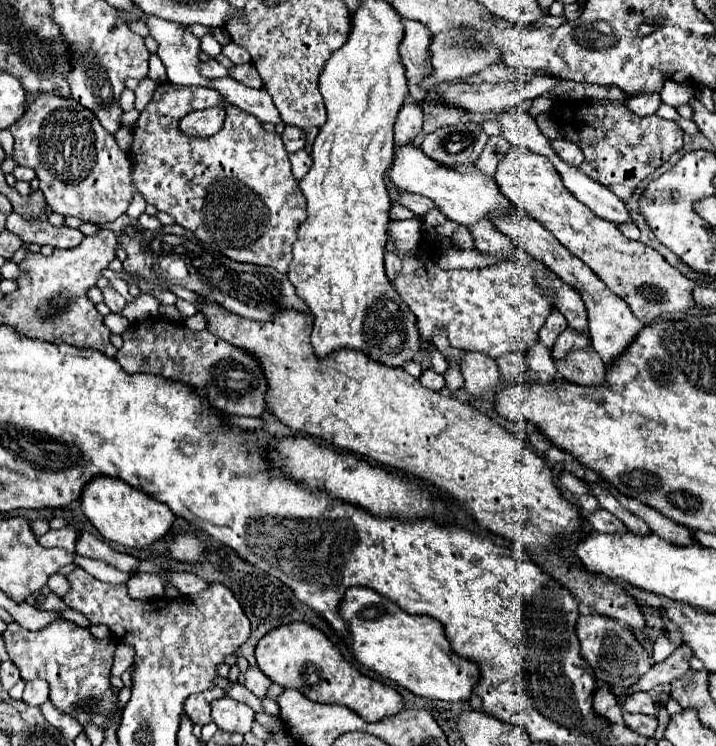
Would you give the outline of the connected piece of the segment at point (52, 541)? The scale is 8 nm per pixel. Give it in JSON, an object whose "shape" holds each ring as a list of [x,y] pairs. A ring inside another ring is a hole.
{"shape":[[[67,525],[67,527],[57,529],[57,531],[47,531],[45,535],[39,537],[39,543],[43,547],[61,547],[69,553],[75,553],[77,539],[79,539],[79,531],[73,525]]]}

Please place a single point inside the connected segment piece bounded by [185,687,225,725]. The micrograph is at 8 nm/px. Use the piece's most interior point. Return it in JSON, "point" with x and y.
{"point":[197,708]}

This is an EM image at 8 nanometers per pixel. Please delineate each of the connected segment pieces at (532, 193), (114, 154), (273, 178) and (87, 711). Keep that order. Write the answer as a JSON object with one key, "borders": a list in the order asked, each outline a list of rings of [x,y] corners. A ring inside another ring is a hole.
{"borders":[[[[513,147],[511,153],[501,159],[495,181],[501,193],[525,209],[529,215],[539,219],[553,235],[583,263],[587,263],[607,287],[619,295],[633,311],[637,319],[645,325],[651,325],[661,313],[693,313],[697,303],[693,299],[693,289],[699,285],[695,279],[689,279],[677,267],[669,265],[663,255],[641,241],[627,239],[615,223],[597,217],[589,211],[587,205],[579,203],[575,195],[567,191],[559,171],[551,161],[539,153],[527,151],[527,147]]],[[[45,93],[27,107],[23,119],[9,131],[15,137],[15,161],[35,167],[39,189],[53,213],[101,225],[115,221],[127,211],[133,199],[129,155],[119,149],[111,133],[103,131],[99,119],[75,99]]],[[[161,83],[133,125],[133,137],[133,179],[147,203],[153,203],[159,211],[171,215],[175,223],[189,229],[197,239],[217,249],[225,257],[241,263],[275,267],[277,271],[287,273],[293,259],[291,245],[295,243],[295,231],[307,215],[307,205],[303,193],[299,191],[299,183],[291,175],[289,155],[283,149],[283,141],[277,133],[265,131],[253,115],[237,105],[225,103],[221,93],[211,87]],[[209,107],[225,107],[225,123],[221,131],[205,139],[185,137],[179,131],[179,121],[191,111]]],[[[57,619],[41,631],[27,631],[21,625],[11,623],[3,633],[3,641],[11,661],[21,671],[21,679],[29,681],[39,677],[49,683],[49,699],[55,709],[71,715],[83,727],[97,725],[107,729],[115,719],[119,719],[119,689],[115,689],[109,681],[113,653],[117,647],[111,637],[97,639],[89,629],[67,619]]]]}

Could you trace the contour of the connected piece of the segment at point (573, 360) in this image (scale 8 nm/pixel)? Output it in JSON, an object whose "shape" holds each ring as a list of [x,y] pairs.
{"shape":[[[573,351],[563,359],[563,363],[557,361],[559,373],[575,385],[585,387],[599,387],[605,381],[605,363],[599,359],[595,351]]]}

